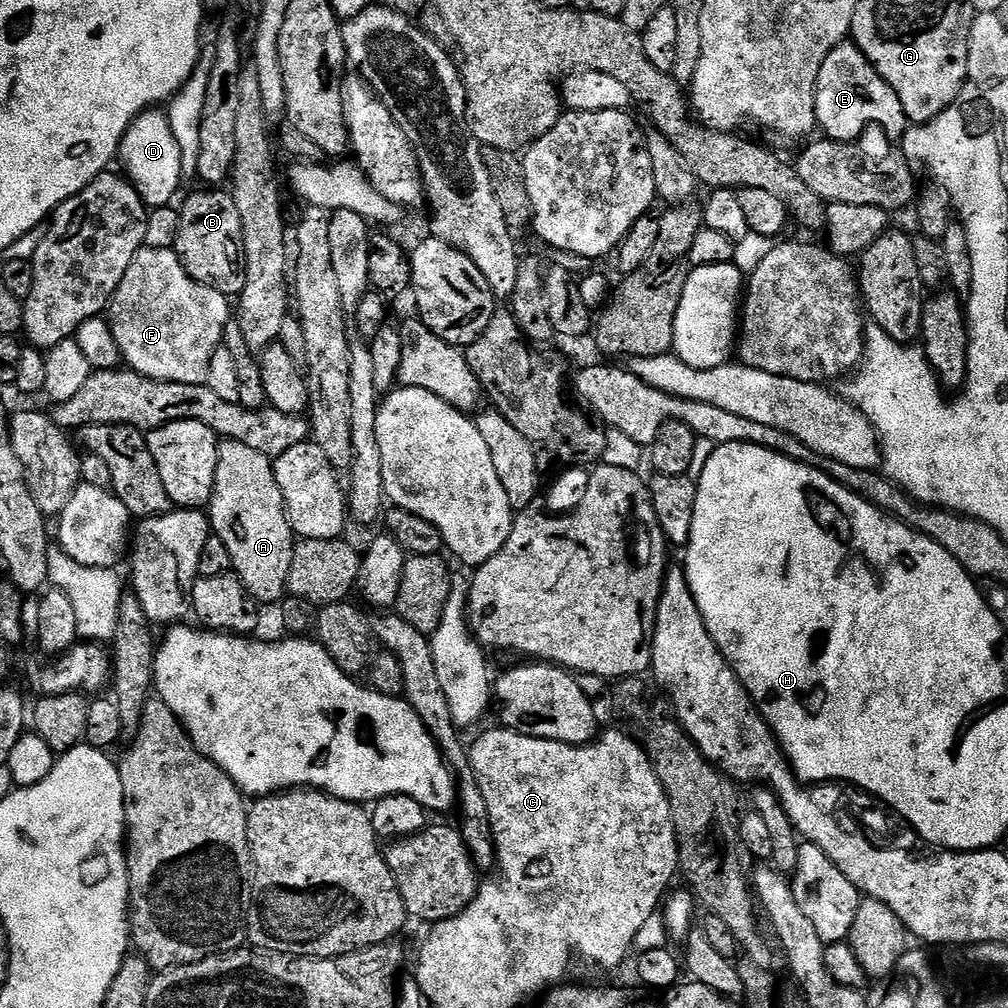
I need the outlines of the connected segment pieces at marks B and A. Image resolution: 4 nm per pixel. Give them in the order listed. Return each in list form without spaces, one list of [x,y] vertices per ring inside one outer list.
[[[224,190],[196,192],[184,208],[179,209],[180,225],[174,251],[180,255],[182,266],[200,284],[218,290],[229,298],[239,297],[246,286],[246,250],[242,218],[238,214],[236,196]]]
[[[224,440],[218,450],[218,470],[210,501],[211,531],[226,542],[232,572],[261,606],[285,599],[290,562],[297,546],[282,490],[274,478],[273,463],[273,457],[258,454],[258,450],[242,446],[242,442]]]

